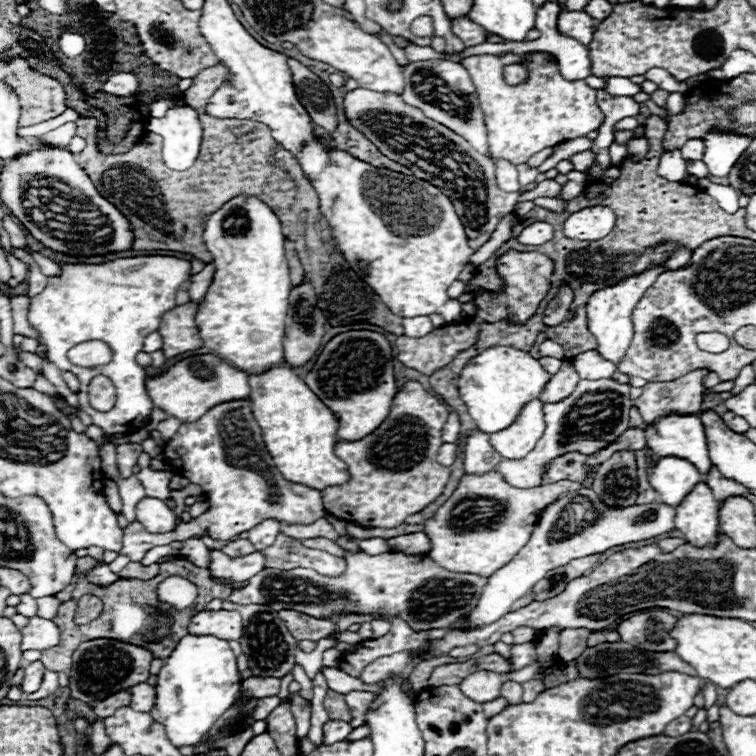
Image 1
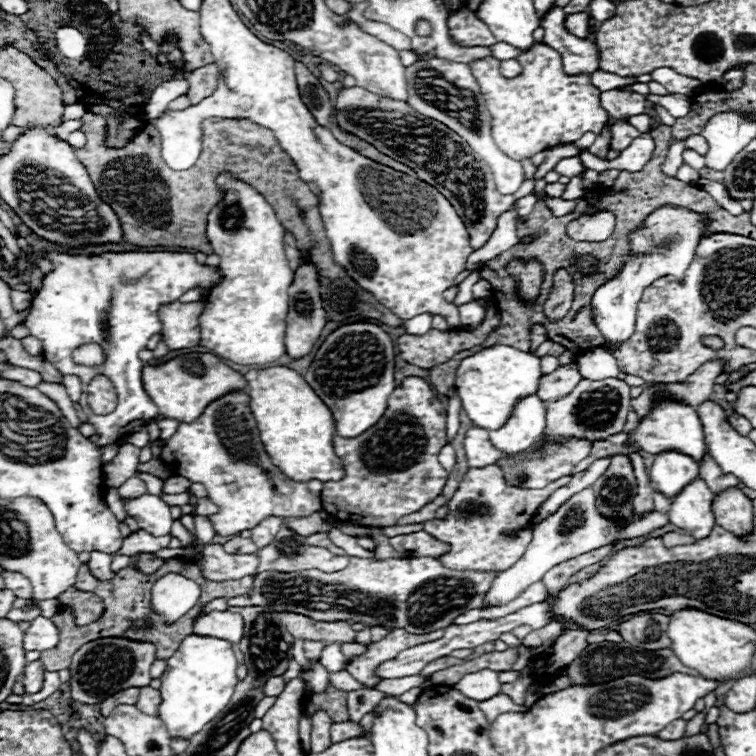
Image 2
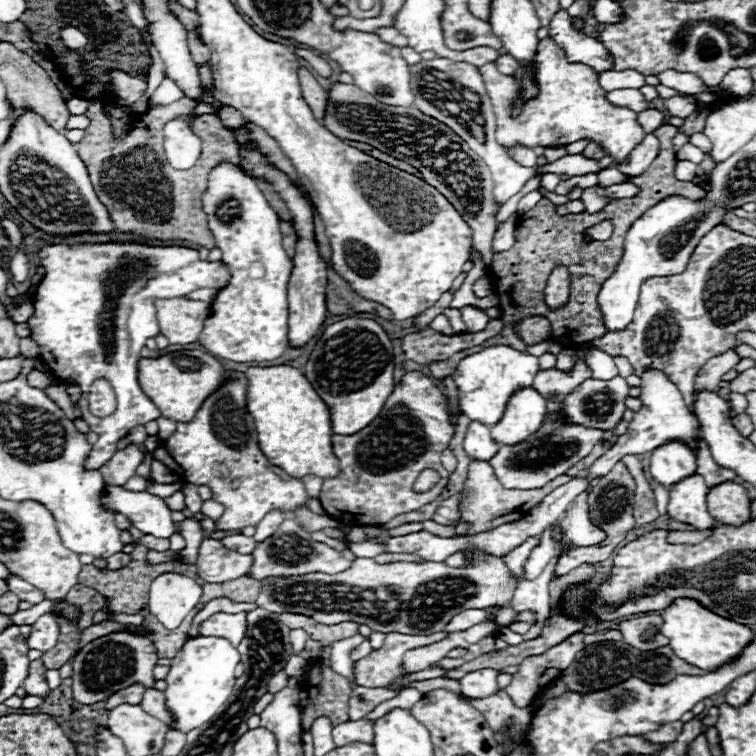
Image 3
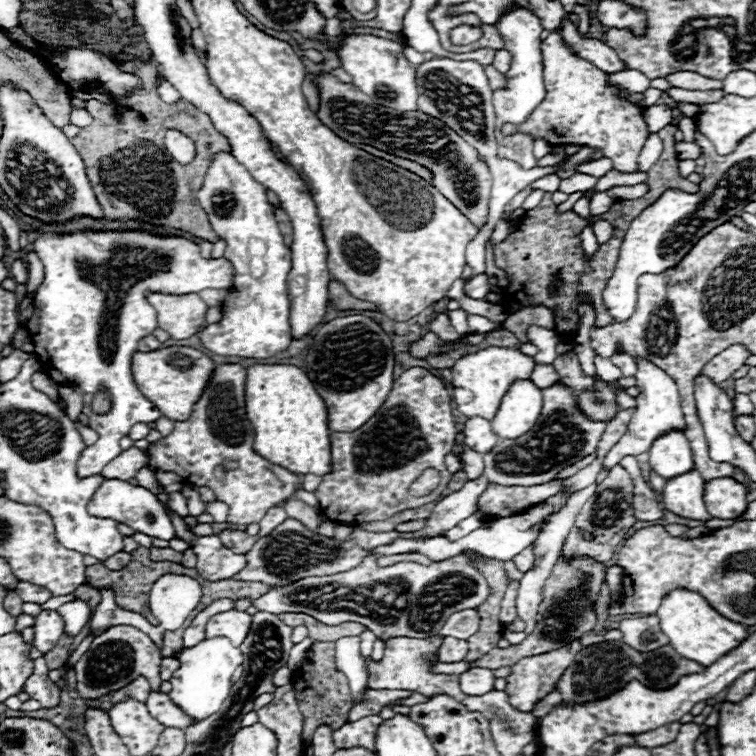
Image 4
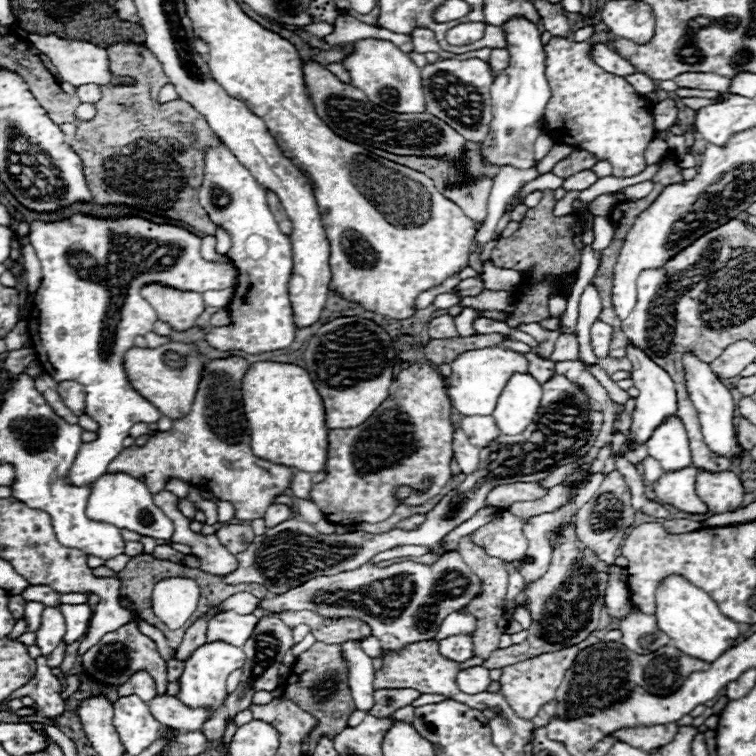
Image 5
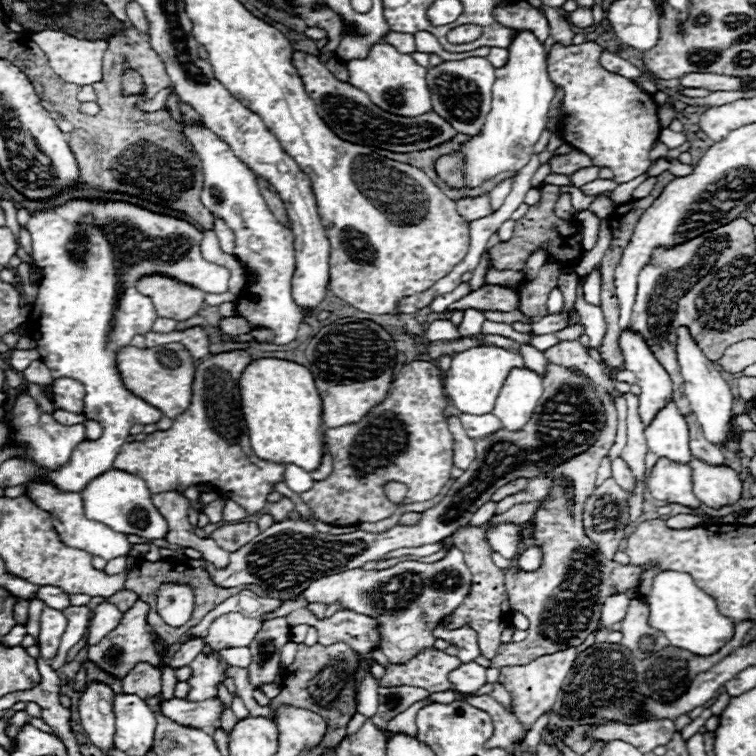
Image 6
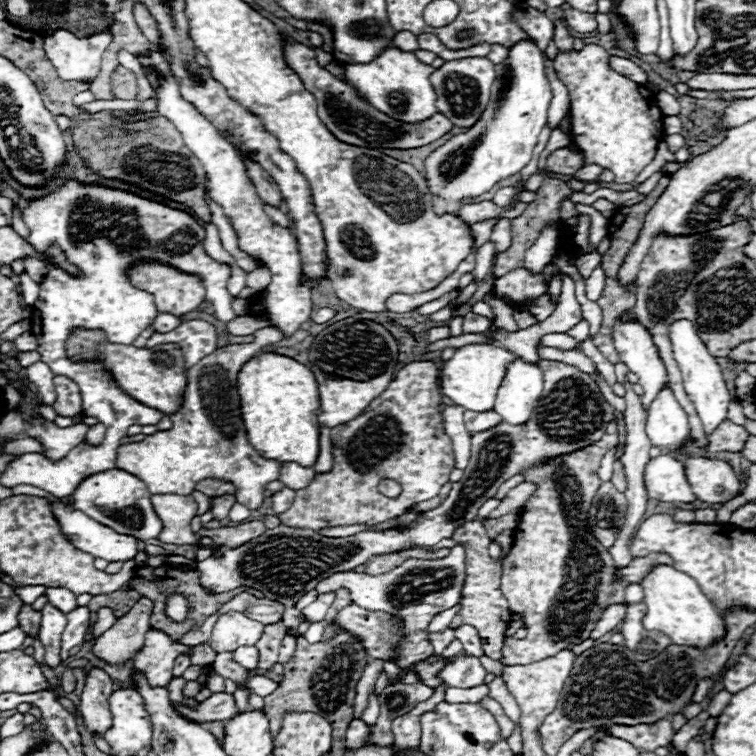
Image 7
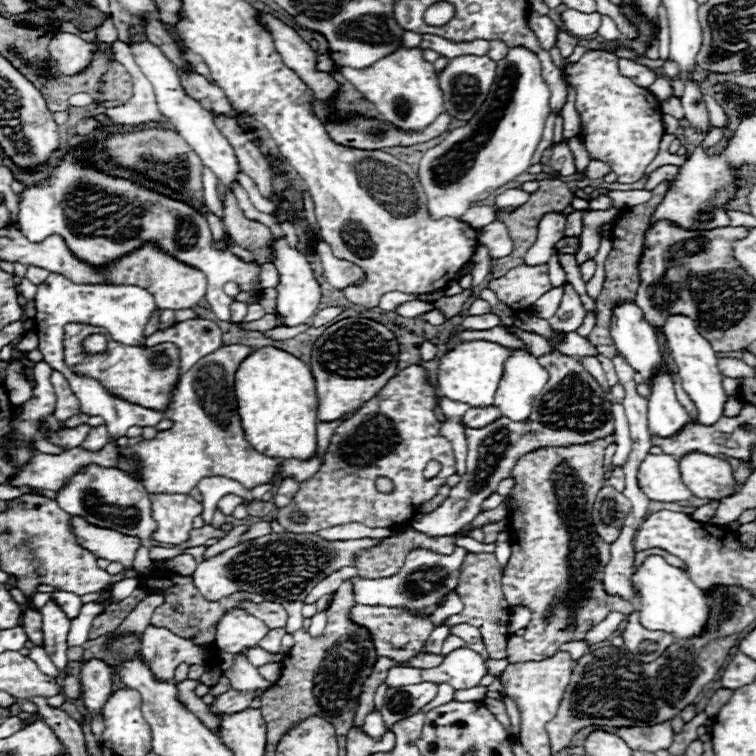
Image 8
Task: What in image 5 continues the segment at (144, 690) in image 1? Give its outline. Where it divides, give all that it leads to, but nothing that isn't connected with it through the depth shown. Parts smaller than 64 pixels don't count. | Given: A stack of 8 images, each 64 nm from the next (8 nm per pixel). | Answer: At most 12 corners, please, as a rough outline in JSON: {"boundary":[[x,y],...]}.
{"boundary":[[174,696],[148,702],[160,724],[200,730],[210,708],[188,708]]}

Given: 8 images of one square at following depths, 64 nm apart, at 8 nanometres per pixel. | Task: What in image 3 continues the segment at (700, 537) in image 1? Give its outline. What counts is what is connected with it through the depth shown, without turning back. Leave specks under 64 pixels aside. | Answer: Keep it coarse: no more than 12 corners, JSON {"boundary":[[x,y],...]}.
{"boundary":[[694,474],[668,488],[668,514],[696,530],[712,528],[708,488]]}

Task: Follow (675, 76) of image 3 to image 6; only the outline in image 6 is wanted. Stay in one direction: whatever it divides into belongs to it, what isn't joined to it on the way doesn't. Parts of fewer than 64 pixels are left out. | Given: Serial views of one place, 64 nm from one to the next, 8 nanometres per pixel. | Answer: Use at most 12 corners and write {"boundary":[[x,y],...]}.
{"boundary":[[702,72],[686,74],[684,88],[740,90],[742,78]]}

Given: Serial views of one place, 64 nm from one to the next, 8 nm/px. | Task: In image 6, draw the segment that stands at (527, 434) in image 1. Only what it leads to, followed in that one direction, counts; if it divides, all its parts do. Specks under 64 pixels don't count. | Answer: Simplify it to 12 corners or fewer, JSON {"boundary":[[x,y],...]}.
{"boundary":[[512,368],[494,414],[518,430],[534,414],[542,378]]}

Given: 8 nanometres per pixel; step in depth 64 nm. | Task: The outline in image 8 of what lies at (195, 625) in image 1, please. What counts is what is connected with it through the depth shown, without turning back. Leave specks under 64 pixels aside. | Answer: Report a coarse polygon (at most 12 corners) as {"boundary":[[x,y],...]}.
{"boundary":[[244,610],[218,622],[218,652],[256,646],[270,628]]}

